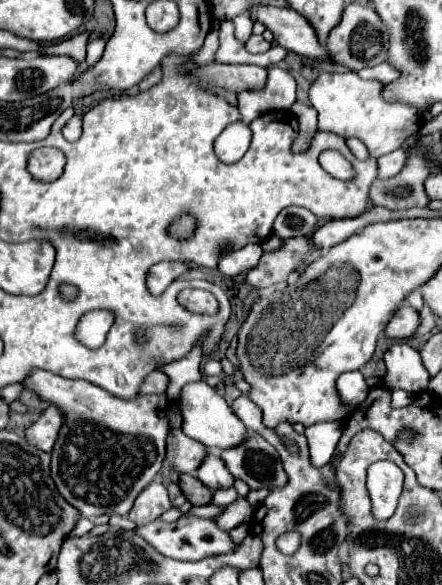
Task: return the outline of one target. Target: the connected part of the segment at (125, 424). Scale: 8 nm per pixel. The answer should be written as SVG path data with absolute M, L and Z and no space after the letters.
M35 369L23 383L29 391L35 391L41 399L57 405L65 415L65 425L59 433L59 439L53 447L51 459L51 477L57 483L59 493L81 511L83 517L97 515L127 515L133 507L137 495L155 479L161 471L165 459L165 439L169 433L167 417L167 393L159 395L139 395L137 399L121 399L105 389L83 381L83 379L65 379L55 373Z

